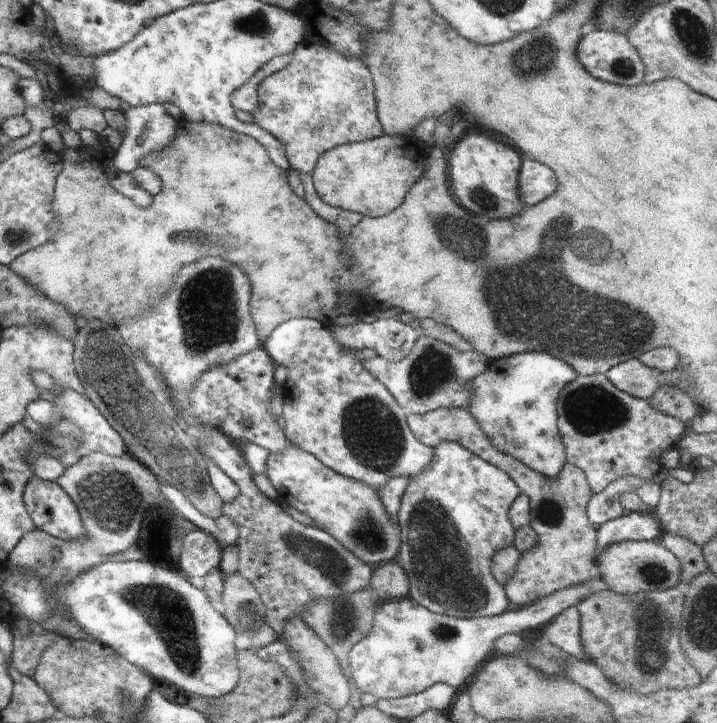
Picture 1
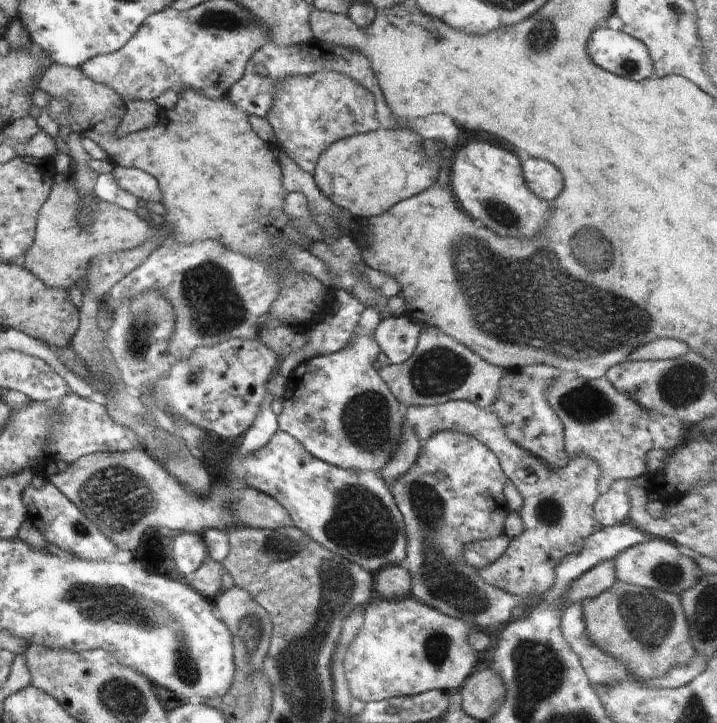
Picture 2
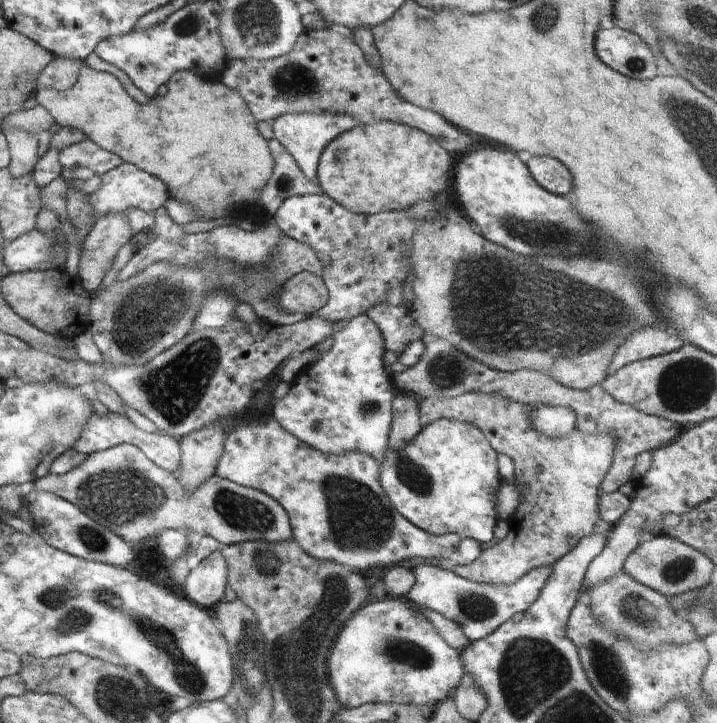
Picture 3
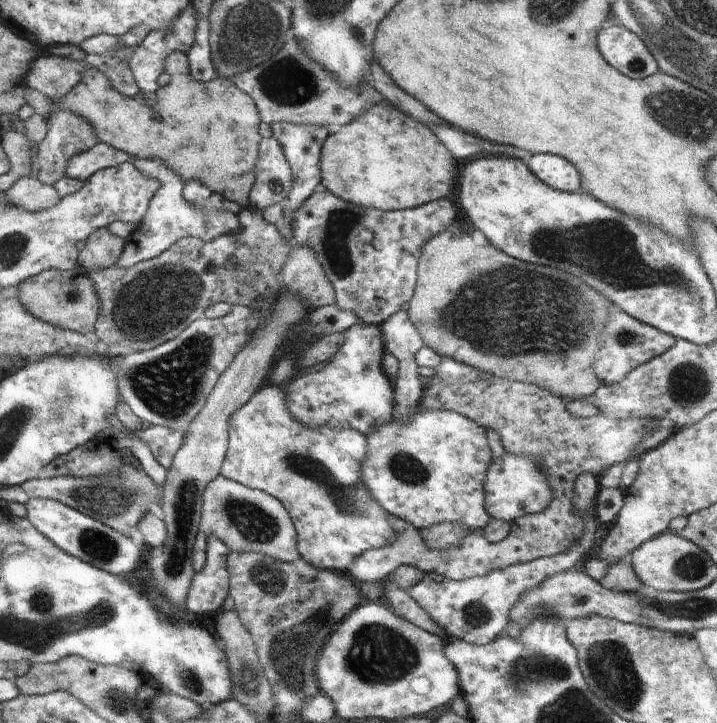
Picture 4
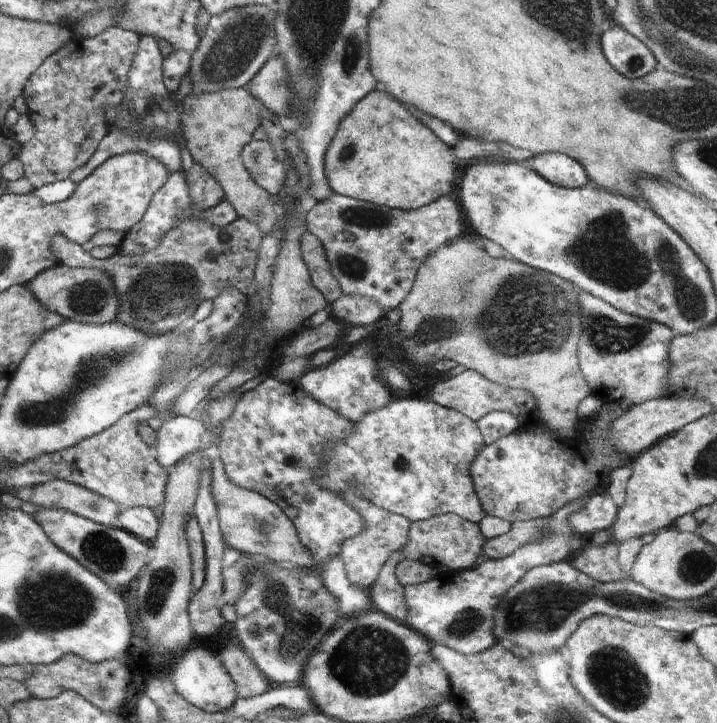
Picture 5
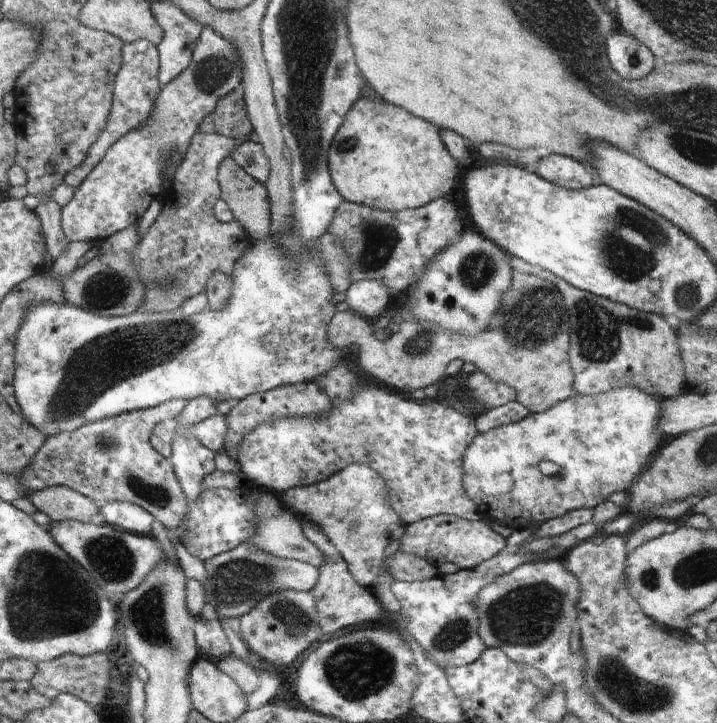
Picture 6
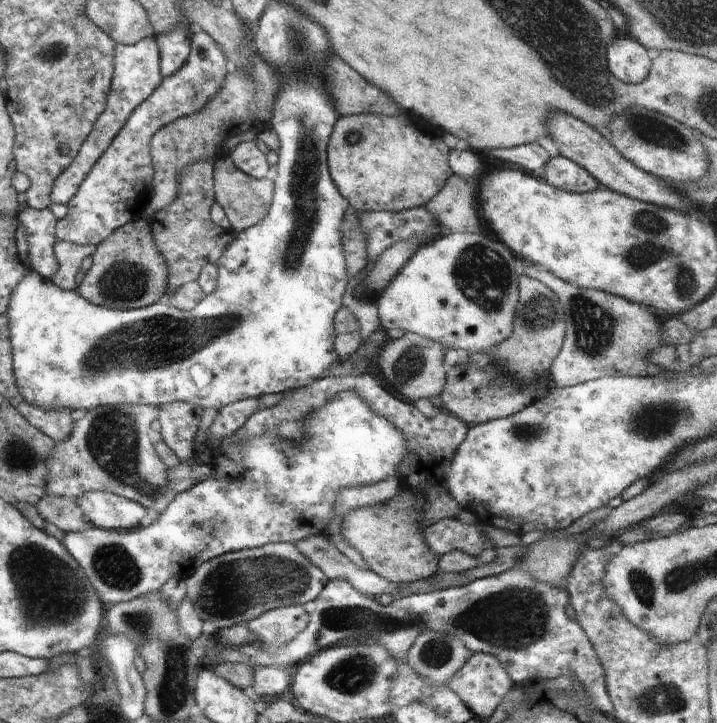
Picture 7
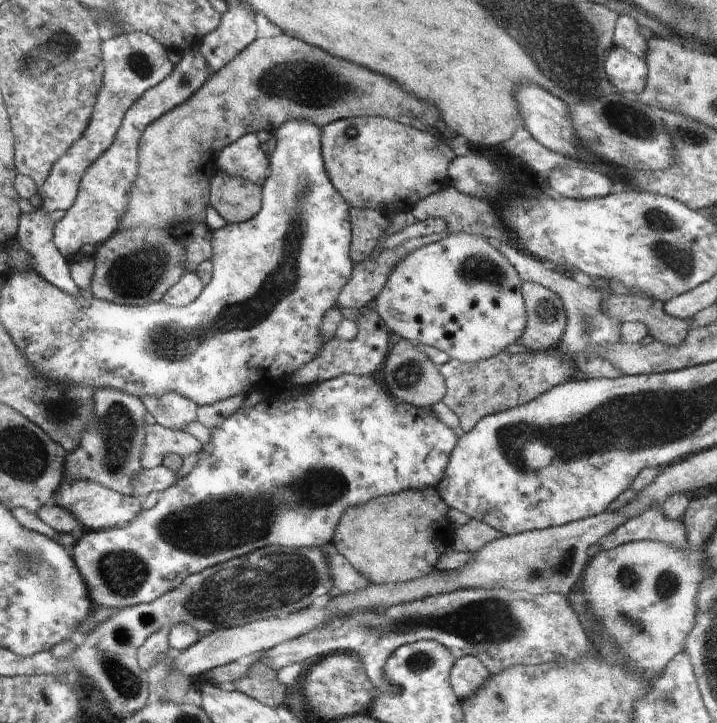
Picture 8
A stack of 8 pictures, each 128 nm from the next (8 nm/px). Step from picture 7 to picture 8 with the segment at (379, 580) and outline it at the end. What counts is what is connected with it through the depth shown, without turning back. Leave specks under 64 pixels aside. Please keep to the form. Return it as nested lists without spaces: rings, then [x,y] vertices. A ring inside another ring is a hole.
[[[471,519],[463,526],[458,526],[455,529],[453,544],[449,547],[449,550],[478,552],[480,548],[484,548],[484,544],[492,544],[498,538],[502,538],[501,532],[498,532],[489,524]],[[332,542],[322,547],[322,550],[324,550],[326,556],[328,556],[330,576],[337,589],[337,593],[350,594],[350,592],[364,590],[364,588],[368,588],[370,584],[374,584],[374,582],[370,582],[366,576],[362,576],[362,574],[349,563],[348,560],[336,550]]]

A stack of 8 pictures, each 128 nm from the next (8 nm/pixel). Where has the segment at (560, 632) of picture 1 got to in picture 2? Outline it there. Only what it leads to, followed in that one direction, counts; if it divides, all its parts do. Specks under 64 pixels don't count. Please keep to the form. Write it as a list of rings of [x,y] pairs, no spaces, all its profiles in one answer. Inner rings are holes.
[[[571,604],[563,609],[560,618],[560,632],[568,642],[572,652],[580,659],[582,668],[587,672],[589,681],[594,684],[610,684],[618,680],[632,680],[634,676],[620,664],[620,660],[602,652],[586,634],[583,605]]]

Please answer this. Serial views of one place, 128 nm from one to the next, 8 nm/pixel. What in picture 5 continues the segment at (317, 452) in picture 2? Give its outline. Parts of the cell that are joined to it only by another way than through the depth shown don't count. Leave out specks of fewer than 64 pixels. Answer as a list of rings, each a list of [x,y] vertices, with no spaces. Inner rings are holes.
[[[369,337],[365,341],[362,340],[360,345],[352,348],[348,353],[340,354],[327,366],[308,367],[297,382],[308,396],[312,396],[312,400],[316,400],[318,404],[325,404],[326,408],[330,408],[332,412],[344,416],[354,424],[358,424],[364,414],[384,408],[394,399],[387,388],[382,372],[376,368],[371,339]]]

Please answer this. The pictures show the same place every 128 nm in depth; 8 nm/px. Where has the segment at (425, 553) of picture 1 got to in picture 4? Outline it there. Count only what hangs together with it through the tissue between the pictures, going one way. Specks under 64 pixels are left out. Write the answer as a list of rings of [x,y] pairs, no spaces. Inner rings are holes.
[[[417,408],[408,420],[391,420],[376,432],[365,436],[366,460],[362,464],[360,478],[370,496],[396,518],[412,524],[417,529],[430,528],[441,522],[464,524],[470,530],[483,530],[490,522],[490,514],[484,506],[484,483],[493,456],[485,438],[485,429],[461,414],[445,410]],[[581,474],[574,482],[574,498],[572,506],[574,512],[584,516],[584,536],[568,550],[556,556],[540,557],[524,564],[508,566],[504,570],[490,572],[486,576],[466,578],[466,580],[452,580],[446,576],[440,576],[436,572],[424,573],[424,578],[411,586],[407,591],[409,595],[419,604],[422,610],[428,612],[430,618],[438,626],[444,628],[453,640],[467,643],[486,645],[496,640],[500,632],[510,622],[510,612],[516,606],[516,602],[522,598],[524,592],[538,588],[546,578],[552,574],[560,574],[567,570],[580,567],[586,556],[598,541],[595,539],[595,532],[599,526],[596,516],[590,516],[590,502],[601,493],[599,488],[599,477],[594,474]]]

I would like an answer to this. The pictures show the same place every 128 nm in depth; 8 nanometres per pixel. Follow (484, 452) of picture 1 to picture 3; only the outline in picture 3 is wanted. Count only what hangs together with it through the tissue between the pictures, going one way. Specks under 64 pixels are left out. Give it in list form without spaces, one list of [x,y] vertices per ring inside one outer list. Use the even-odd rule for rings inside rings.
[[[478,391],[447,399],[428,397],[420,401],[422,426],[440,418],[472,424],[484,434],[498,455],[509,456],[513,462],[516,488],[520,492],[520,504],[508,518],[509,533],[504,540],[485,543],[480,556],[470,563],[461,558],[429,561],[472,582],[512,586],[531,570],[552,568],[557,560],[574,550],[580,540],[593,533],[592,528],[599,518],[599,489],[612,464],[616,440],[608,434],[588,436],[578,428],[560,438],[544,436],[532,426],[532,412],[538,406],[541,406],[539,402],[520,404],[502,396],[484,396]]]

